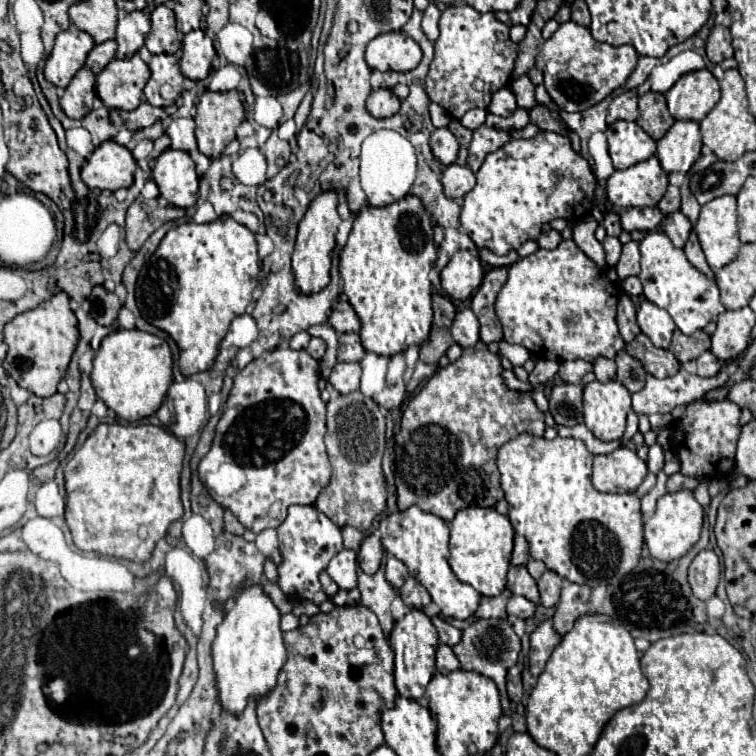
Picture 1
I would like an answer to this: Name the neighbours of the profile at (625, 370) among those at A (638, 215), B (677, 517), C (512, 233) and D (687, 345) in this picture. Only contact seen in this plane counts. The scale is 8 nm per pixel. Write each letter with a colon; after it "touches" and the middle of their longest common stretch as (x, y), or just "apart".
A: apart
B: apart
C: apart
D: apart

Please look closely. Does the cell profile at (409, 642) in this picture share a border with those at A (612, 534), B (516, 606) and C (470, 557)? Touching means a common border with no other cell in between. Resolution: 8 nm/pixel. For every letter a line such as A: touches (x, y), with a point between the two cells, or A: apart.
A: apart
B: apart
C: apart

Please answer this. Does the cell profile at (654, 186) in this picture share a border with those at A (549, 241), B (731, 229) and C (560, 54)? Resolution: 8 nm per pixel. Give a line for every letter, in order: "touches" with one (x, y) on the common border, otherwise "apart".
A: apart
B: apart
C: apart

